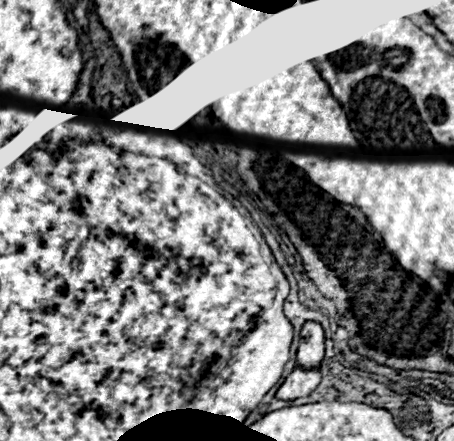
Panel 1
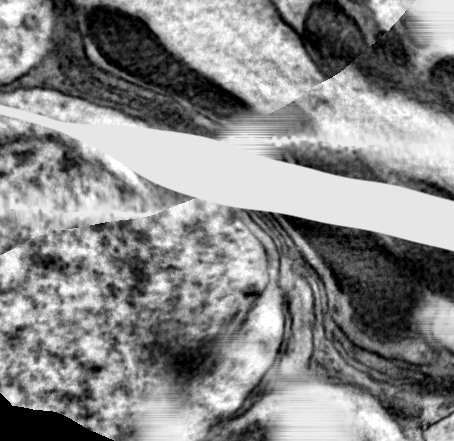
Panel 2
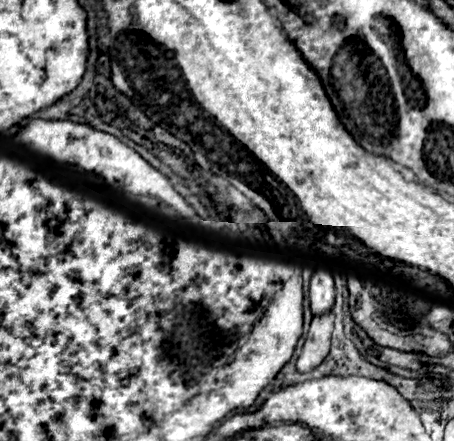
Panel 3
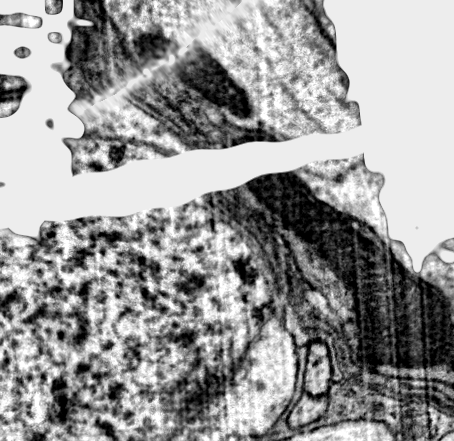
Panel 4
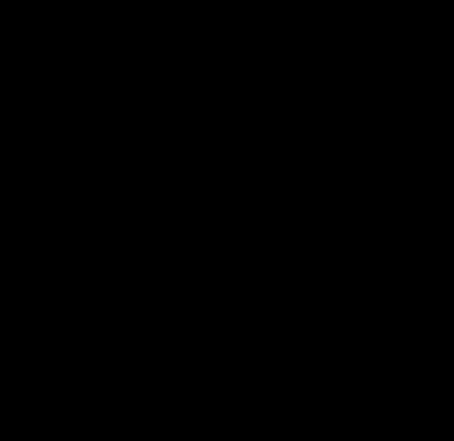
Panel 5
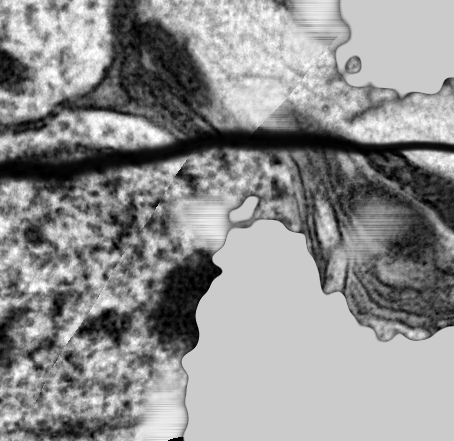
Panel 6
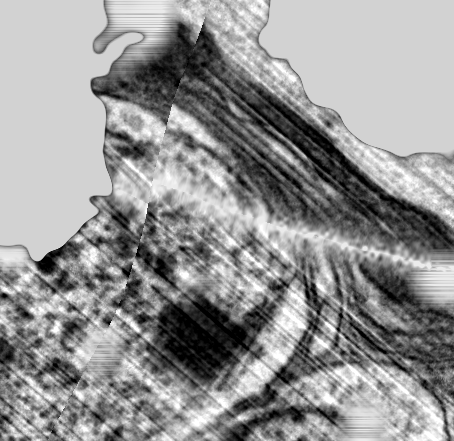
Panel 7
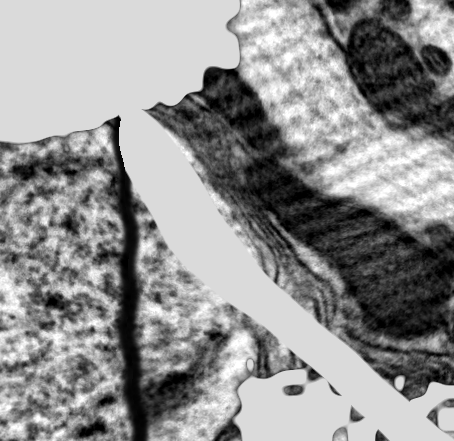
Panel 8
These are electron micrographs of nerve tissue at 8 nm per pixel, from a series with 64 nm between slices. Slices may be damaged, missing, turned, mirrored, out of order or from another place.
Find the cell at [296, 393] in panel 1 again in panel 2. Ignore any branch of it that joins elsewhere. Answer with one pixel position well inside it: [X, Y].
[300, 348]

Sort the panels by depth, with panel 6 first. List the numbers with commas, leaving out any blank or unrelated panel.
6, 7, 3, 2, 8, 1, 4

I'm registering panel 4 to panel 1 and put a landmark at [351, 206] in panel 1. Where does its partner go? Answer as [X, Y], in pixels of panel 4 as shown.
[354, 221]

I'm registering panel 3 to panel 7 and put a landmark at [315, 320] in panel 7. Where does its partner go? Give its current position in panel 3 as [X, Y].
[309, 324]

